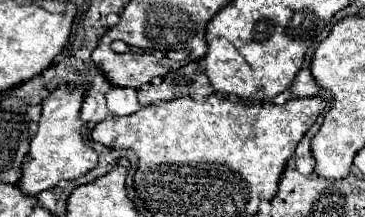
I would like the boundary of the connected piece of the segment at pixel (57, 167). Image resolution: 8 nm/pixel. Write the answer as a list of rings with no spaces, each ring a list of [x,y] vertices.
[[[62,84],[48,98],[42,100],[42,118],[38,122],[38,130],[30,140],[30,152],[22,164],[22,178],[18,188],[22,194],[36,196],[42,190],[54,188],[60,180],[74,180],[92,170],[98,162],[98,154],[94,148],[82,142],[82,122],[80,122],[80,106],[84,100],[82,86]]]

